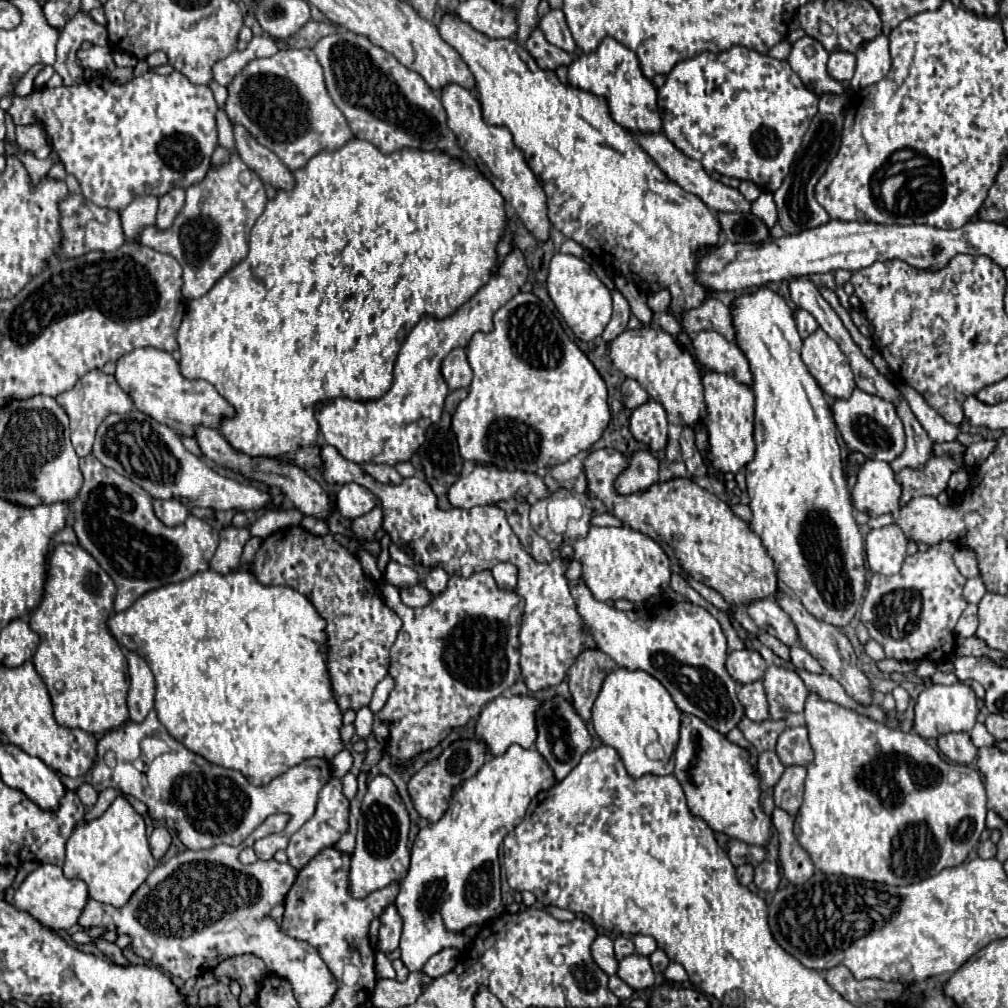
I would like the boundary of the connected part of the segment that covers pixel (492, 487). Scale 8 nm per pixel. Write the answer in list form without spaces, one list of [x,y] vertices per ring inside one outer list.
[[[476,465],[474,471],[468,477],[460,477],[448,491],[448,501],[452,507],[458,509],[472,509],[476,505],[488,505],[488,503],[496,503],[496,501],[506,501],[506,499],[518,499],[518,495],[522,495],[524,499],[528,499],[528,503],[536,503],[538,499],[546,497],[546,485],[538,475],[524,475],[520,471],[508,473],[508,471],[500,471],[496,467],[484,467],[484,465]]]

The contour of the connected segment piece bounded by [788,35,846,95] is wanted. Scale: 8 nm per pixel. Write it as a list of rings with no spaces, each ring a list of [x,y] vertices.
[[[806,35],[796,43],[792,43],[788,63],[800,75],[800,79],[804,79],[806,87],[812,87],[816,95],[846,93],[842,83],[828,77],[826,61],[828,61],[828,51],[822,47],[820,41]]]

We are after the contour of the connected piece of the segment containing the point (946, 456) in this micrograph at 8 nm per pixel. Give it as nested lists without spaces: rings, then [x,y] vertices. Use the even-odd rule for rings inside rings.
[[[960,441],[934,443],[932,455],[922,469],[906,467],[898,471],[896,479],[902,485],[900,507],[904,507],[908,501],[916,497],[922,495],[938,497],[942,491],[946,491],[950,475],[964,467],[964,453],[966,447]]]

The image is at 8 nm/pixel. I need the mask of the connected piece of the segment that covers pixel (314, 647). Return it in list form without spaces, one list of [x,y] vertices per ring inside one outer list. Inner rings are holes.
[[[210,569],[196,573],[186,581],[162,585],[154,591],[148,591],[132,607],[128,607],[122,613],[114,613],[108,619],[110,635],[124,649],[138,653],[148,663],[148,667],[152,669],[154,679],[156,679],[156,707],[154,709],[158,713],[158,719],[168,729],[168,733],[176,741],[180,741],[186,749],[190,749],[196,755],[202,755],[210,763],[216,763],[216,765],[244,773],[252,785],[270,783],[276,775],[284,773],[286,769],[290,769],[290,767],[294,767],[300,761],[310,759],[310,757],[326,757],[330,761],[334,755],[338,755],[344,749],[344,745],[340,741],[342,713],[336,707],[336,703],[332,701],[330,679],[328,679],[328,671],[324,665],[324,659],[326,659],[324,627],[326,627],[326,623],[318,615],[314,605],[304,595],[300,595],[298,591],[284,587],[284,585],[282,587],[264,587],[256,581],[254,575],[250,575],[246,571],[232,571],[228,575],[220,575],[220,573],[210,571]]]

